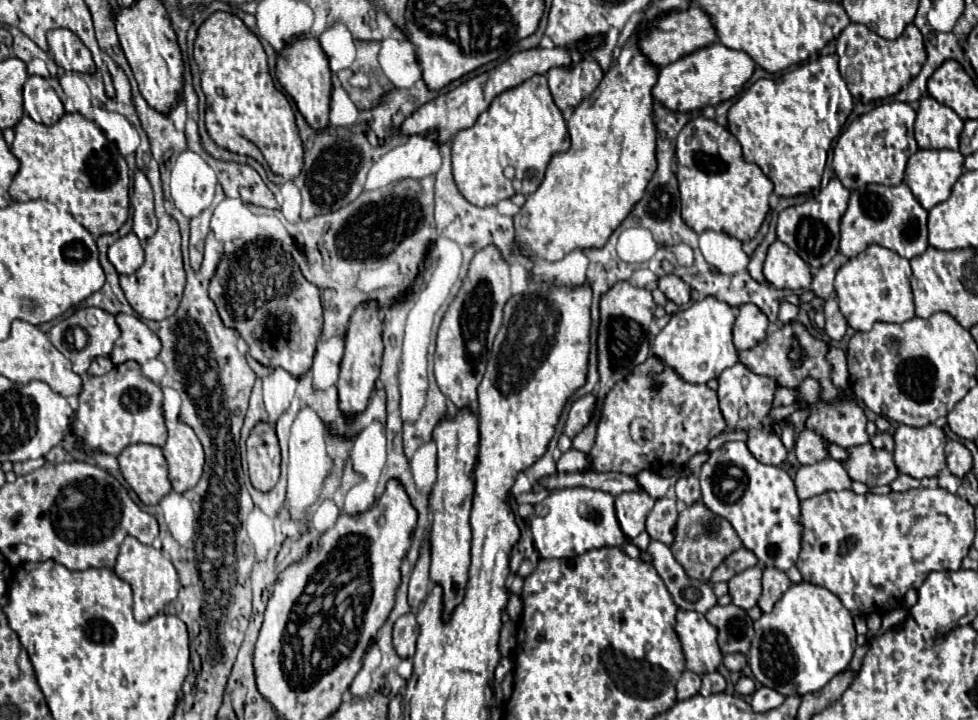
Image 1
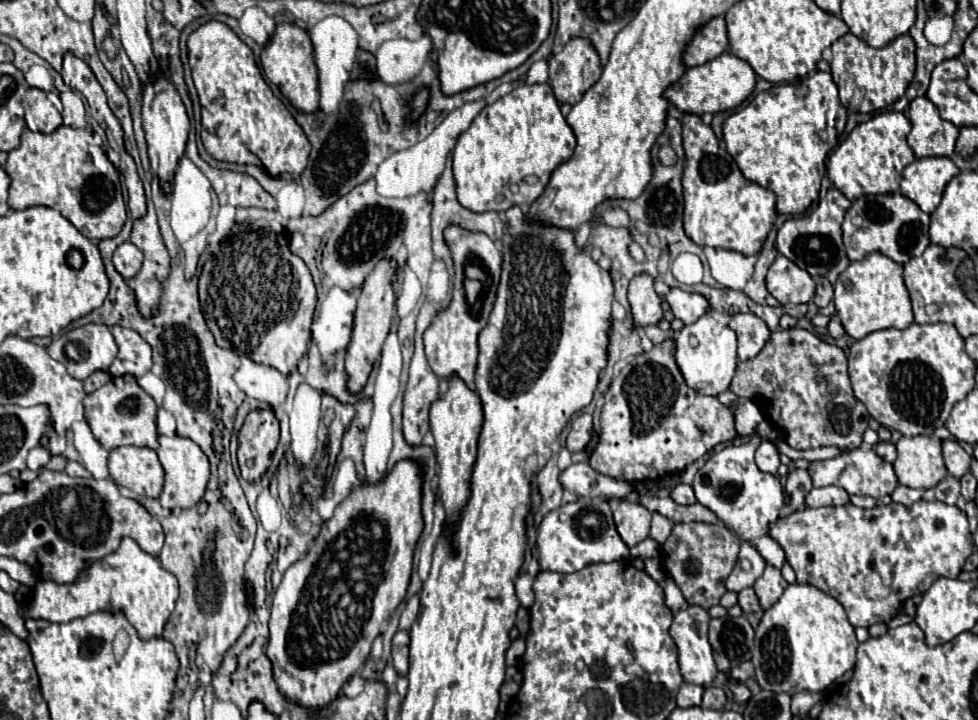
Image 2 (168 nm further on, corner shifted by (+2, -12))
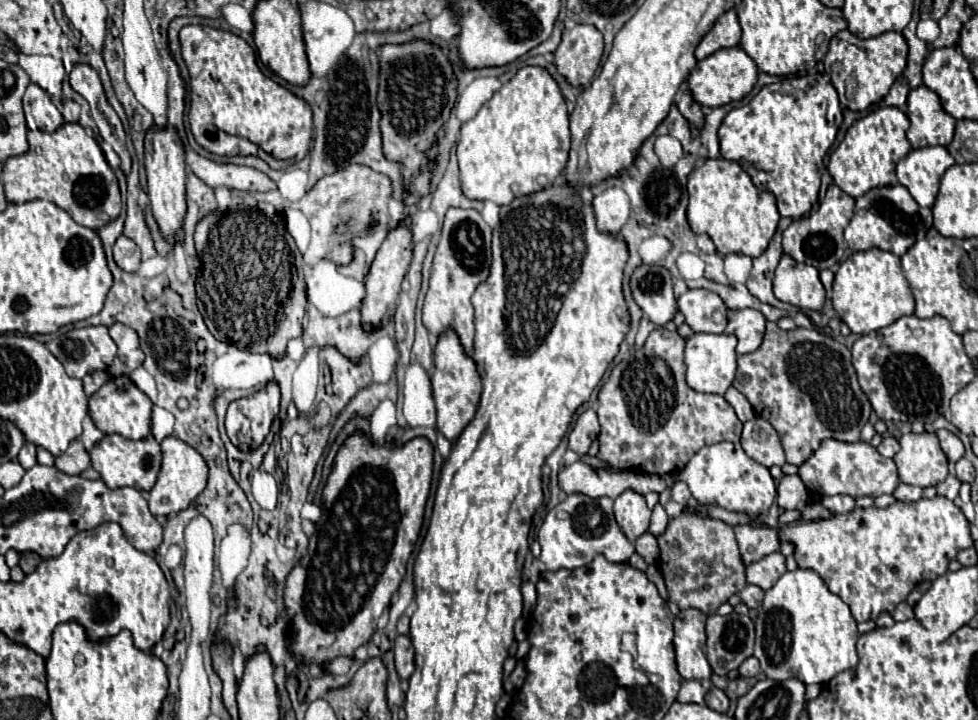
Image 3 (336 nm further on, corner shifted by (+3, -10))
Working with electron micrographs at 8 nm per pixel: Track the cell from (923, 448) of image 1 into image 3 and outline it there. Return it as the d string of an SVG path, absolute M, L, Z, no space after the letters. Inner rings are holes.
M905 433L899 439L899 453L893 457L899 479L909 485L929 487L947 477L947 457L935 433Z

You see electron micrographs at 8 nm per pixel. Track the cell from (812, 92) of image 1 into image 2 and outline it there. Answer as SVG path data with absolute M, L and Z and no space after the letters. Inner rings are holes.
M818 70L812 77L774 85L730 115L724 125L726 151L746 179L776 193L776 209L784 215L804 213L820 193L826 157L844 133L846 109L838 99L832 75Z

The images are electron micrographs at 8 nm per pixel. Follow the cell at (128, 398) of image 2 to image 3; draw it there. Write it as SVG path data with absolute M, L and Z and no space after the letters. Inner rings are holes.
M121 375L107 381L95 395L89 397L89 415L99 431L105 435L121 435L127 439L145 439L151 435L151 399L137 389L129 377Z

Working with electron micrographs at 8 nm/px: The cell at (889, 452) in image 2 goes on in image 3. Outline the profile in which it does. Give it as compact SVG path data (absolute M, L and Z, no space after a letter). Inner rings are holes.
M885 435L883 441L881 441L881 445L877 447L877 451L879 451L883 457L893 457L893 455L899 451L899 443L897 443L895 437Z

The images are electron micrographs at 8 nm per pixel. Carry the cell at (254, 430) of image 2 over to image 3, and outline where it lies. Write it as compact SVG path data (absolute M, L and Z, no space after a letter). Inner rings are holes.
M275 381L267 383L261 391L245 399L233 401L227 409L225 419L231 443L243 453L257 449L265 441L277 413L279 413L279 387Z

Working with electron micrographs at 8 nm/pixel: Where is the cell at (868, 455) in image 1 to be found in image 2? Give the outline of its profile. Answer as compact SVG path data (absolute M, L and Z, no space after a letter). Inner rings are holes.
M852 449L840 457L826 459L826 461L812 461L808 473L814 481L814 487L828 487L838 485L846 489L850 495L868 495L874 499L882 499L890 495L898 487L898 477L890 463L882 461L872 449Z

